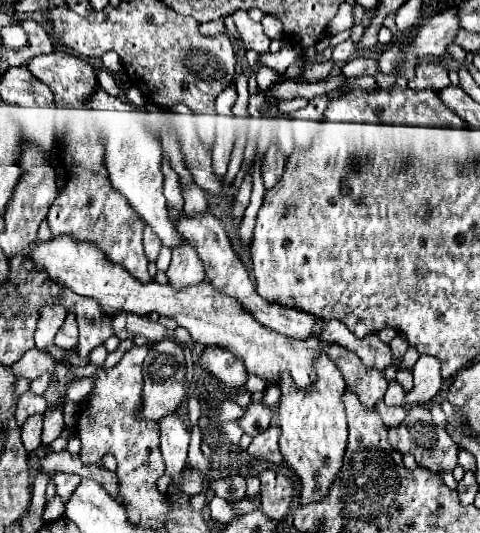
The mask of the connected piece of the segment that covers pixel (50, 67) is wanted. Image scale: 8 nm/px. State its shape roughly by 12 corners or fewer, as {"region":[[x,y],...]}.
{"region":[[64,50],[32,58],[28,70],[58,108],[86,108],[96,68]]}

